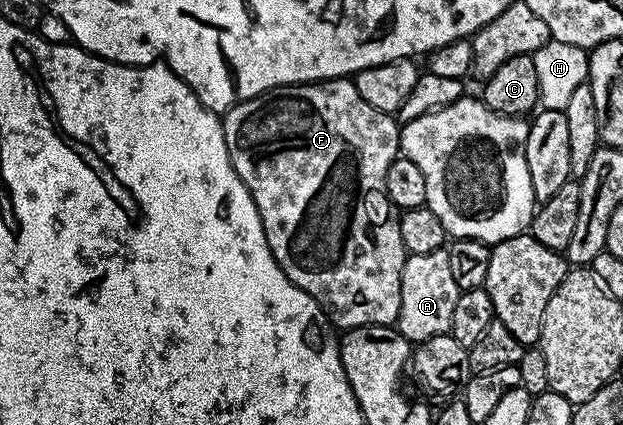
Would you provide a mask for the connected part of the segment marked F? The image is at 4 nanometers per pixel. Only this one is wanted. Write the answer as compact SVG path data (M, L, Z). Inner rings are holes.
M347 77L276 87L274 91L266 91L264 95L234 103L222 116L221 122L225 133L225 145L229 149L229 161L237 177L241 177L245 189L249 189L253 197L257 213L261 217L261 225L265 229L265 241L269 241L269 249L289 277L289 281L305 289L305 293L309 293L309 297L317 301L317 305L327 314L331 326L336 329L392 326L398 320L401 309L401 269L408 257L405 245L401 245L400 212L389 201L389 193L385 189L385 175L389 173L389 165L393 165L393 161L401 155L400 124L388 112L373 109L373 105L369 105L369 101L365 101L365 97L357 93L354 82Z

